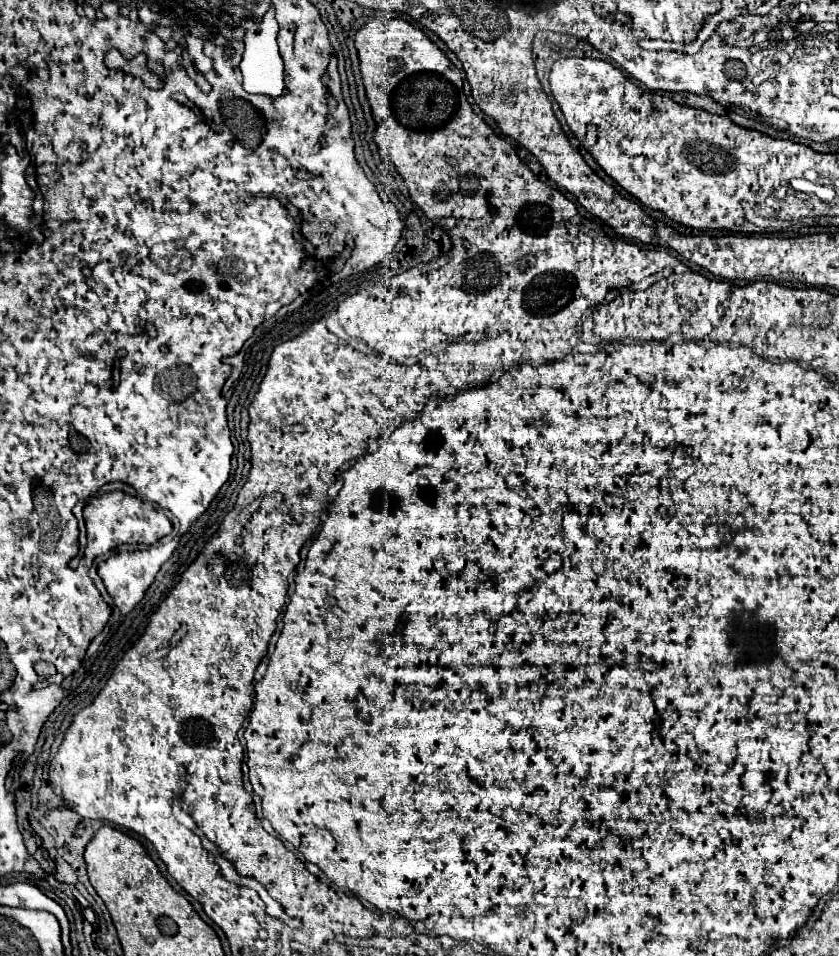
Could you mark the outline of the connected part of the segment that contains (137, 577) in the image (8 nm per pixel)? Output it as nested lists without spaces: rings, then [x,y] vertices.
[[[145,549],[145,551],[121,551],[117,555],[111,555],[106,561],[100,563],[97,567],[98,575],[103,583],[107,593],[111,595],[113,603],[119,607],[121,615],[127,615],[145,595],[149,585],[153,583],[157,571],[161,565],[169,559],[167,551],[159,549]]]

